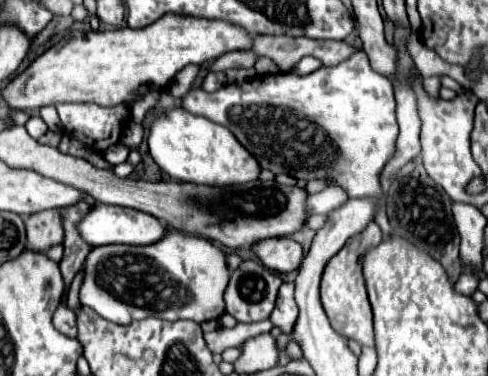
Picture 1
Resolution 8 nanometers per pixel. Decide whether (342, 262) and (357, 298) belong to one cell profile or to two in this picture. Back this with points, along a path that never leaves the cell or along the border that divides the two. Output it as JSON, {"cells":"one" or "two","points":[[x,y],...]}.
{"cells":"one","points":[[349,280]]}

